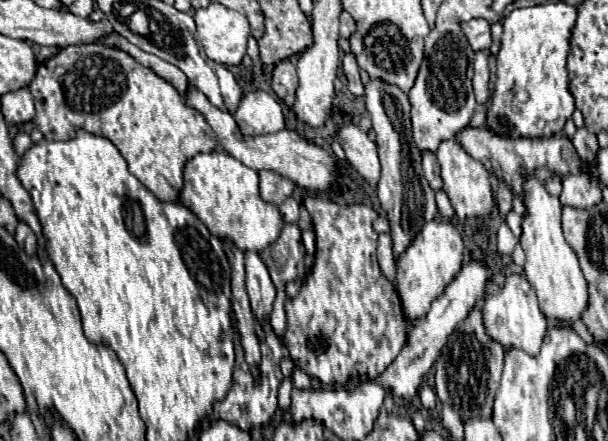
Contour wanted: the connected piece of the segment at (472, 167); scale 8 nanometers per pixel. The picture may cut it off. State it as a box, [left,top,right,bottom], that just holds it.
[436,139,494,219]

